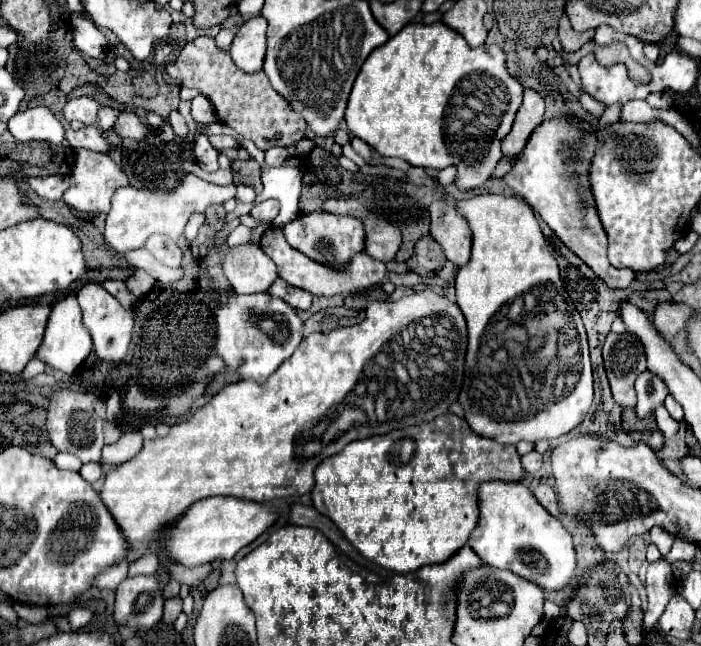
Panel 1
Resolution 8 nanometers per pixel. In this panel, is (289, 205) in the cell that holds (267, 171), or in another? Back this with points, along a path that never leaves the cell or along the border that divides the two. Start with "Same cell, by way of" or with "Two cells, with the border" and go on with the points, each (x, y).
Same cell, by way of (285, 187)

